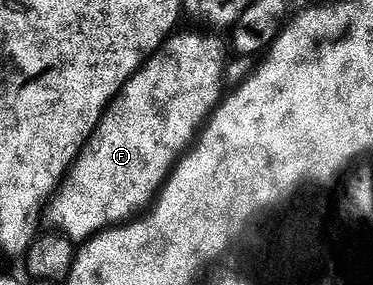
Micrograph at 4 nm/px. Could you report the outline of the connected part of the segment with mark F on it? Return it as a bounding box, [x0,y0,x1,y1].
[55,31,226,243]

